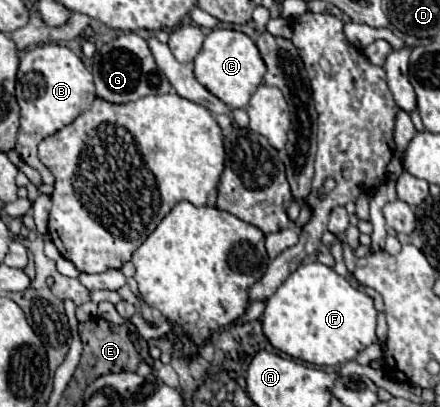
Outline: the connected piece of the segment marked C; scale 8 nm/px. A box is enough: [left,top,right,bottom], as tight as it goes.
[193,28,265,110]

